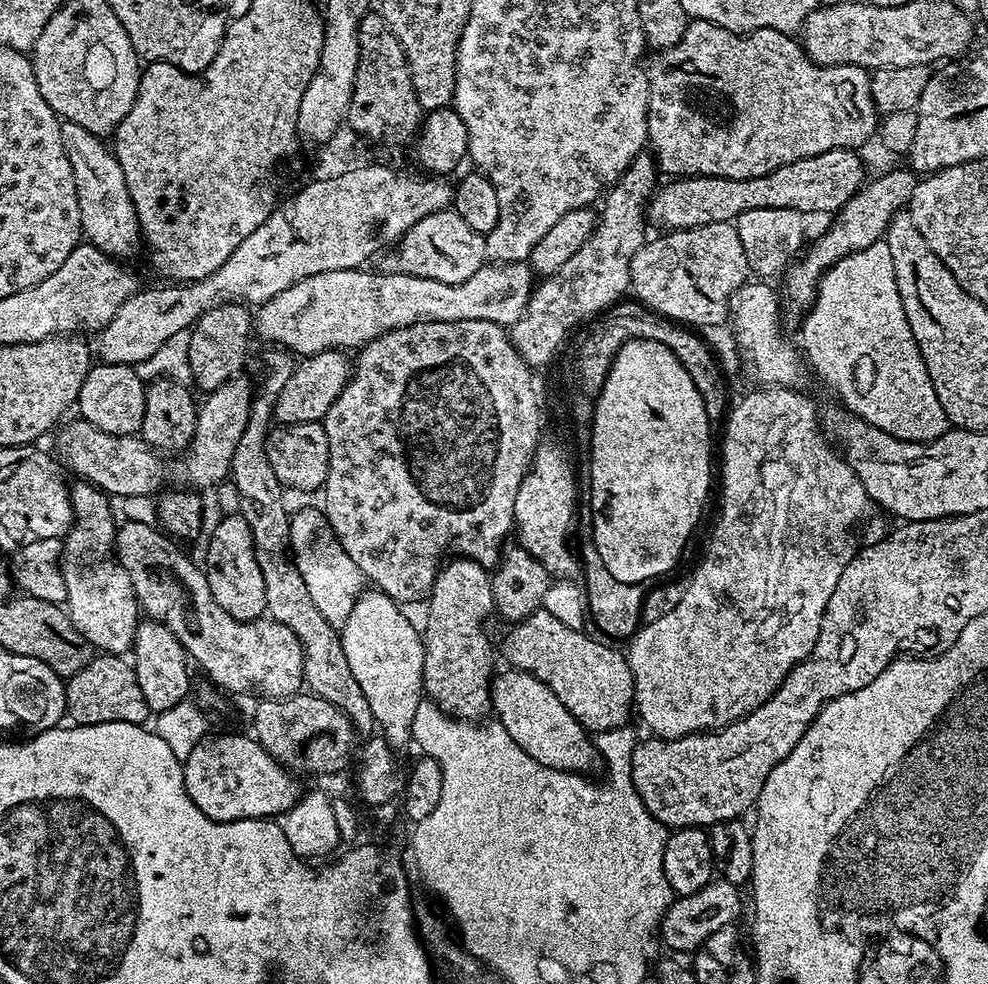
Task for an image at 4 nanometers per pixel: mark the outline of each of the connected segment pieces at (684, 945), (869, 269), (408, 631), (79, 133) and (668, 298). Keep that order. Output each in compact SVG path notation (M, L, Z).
M713 878L711 882L702 886L700 890L694 890L692 894L676 896L672 905L660 918L658 936L663 947L665 944L676 952L686 952L686 954L703 949L710 934L714 934L714 930L722 930L737 923L735 920L740 916L740 892L741 889L737 885Z
M883 242L871 244L862 250L852 252L849 256L843 256L837 264L833 264L831 268L827 269L818 281L816 299L812 301L807 312L808 317L805 318L804 325L800 328L800 336L804 339L803 355L806 357L807 363L809 360L824 375L825 382L832 387L833 394L840 399L837 401L843 407L856 416L860 416L868 424L873 424L874 427L881 428L884 432L889 432L891 436L896 436L899 440L924 443L936 440L946 431L949 431L948 415L946 410L942 410L942 402L938 402L938 394L934 394L934 386L930 382L930 374L926 374L926 362L922 362L922 354L918 350L918 342L914 342L914 334L910 333L910 322L906 322L906 314L898 294L898 282L894 278L894 262L890 262L890 250Z
M365 590L356 600L356 605L350 610L343 627L339 629L342 650L346 650L346 662L350 662L350 670L358 686L362 686L362 694L366 694L366 702L370 702L370 710L374 714L377 725L382 729L382 735L393 749L401 750L408 744L408 739L414 736L414 725L417 723L416 712L420 701L425 699L424 690L424 641L419 627L408 621L403 607L395 600L379 590Z
M61 123L60 137L74 174L83 239L107 256L120 262L128 262L131 256L139 254L140 244L142 248L142 233L134 202L124 181L122 166L116 161L115 151L109 145L107 148L104 145L107 143L101 137L84 130L80 125Z
M710 222L697 228L668 230L657 240L645 242L630 262L629 285L631 295L636 295L643 307L700 329L729 319L732 295L749 276L735 223Z

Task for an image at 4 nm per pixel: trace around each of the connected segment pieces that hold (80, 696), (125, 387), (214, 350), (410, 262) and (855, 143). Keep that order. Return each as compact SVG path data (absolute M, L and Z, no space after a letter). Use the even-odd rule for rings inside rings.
M96 654L89 664L78 670L78 674L67 677L64 685L66 716L73 725L106 722L130 722L143 725L144 719L149 719L146 698L142 698L142 689L138 687L135 667L129 661L127 664L126 661L124 656Z
M93 363L82 382L79 408L79 415L94 426L98 426L98 430L106 430L110 434L119 436L139 433L146 410L145 381L140 379L135 367L131 364Z
M239 302L220 304L196 321L187 337L186 349L191 383L196 383L201 393L218 390L227 380L241 375L240 367L248 356L248 332L250 336L250 312Z
M455 210L435 212L422 218L398 241L395 271L418 278L430 278L447 284L466 282L480 268L485 267L484 236L470 230Z
M692 18L689 19L678 43L669 48L659 49L653 56L656 57L653 60L651 57L646 64L648 74L648 136L646 144L657 169L663 175L665 172L665 177L721 176L735 180L749 180L758 178L762 174L770 174L774 170L778 170L778 166L786 166L790 162L798 162L802 158L814 158L818 154L826 154L826 150L863 149L863 144L871 136L873 139L877 135L878 113L874 106L874 98L870 94L872 78L869 69L860 68L858 65L818 65L804 52L801 41L793 38L789 33L779 32L773 28L756 28L753 32L741 34L726 30L714 22Z

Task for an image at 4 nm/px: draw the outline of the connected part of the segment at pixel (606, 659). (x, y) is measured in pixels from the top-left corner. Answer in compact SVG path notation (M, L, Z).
M544 607L537 608L534 614L524 617L523 620L515 621L512 628L504 636L504 641L498 644L498 648L504 651L504 656L509 660L513 669L529 672L554 694L558 694L558 702L574 714L574 718L585 730L592 734L608 732L611 728L623 728L629 723L628 715L634 712L634 678L628 665L628 657L619 647L605 642L603 639L595 640L587 636L587 631L571 629L565 623L558 621L554 615L547 612Z

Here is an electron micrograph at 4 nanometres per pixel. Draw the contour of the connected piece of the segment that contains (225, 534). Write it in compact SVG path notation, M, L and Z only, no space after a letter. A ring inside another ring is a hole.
M224 514L213 526L202 567L207 573L214 601L230 614L230 618L256 620L267 613L266 582L262 582L262 570L258 570L258 558L254 554L250 528L239 514Z

